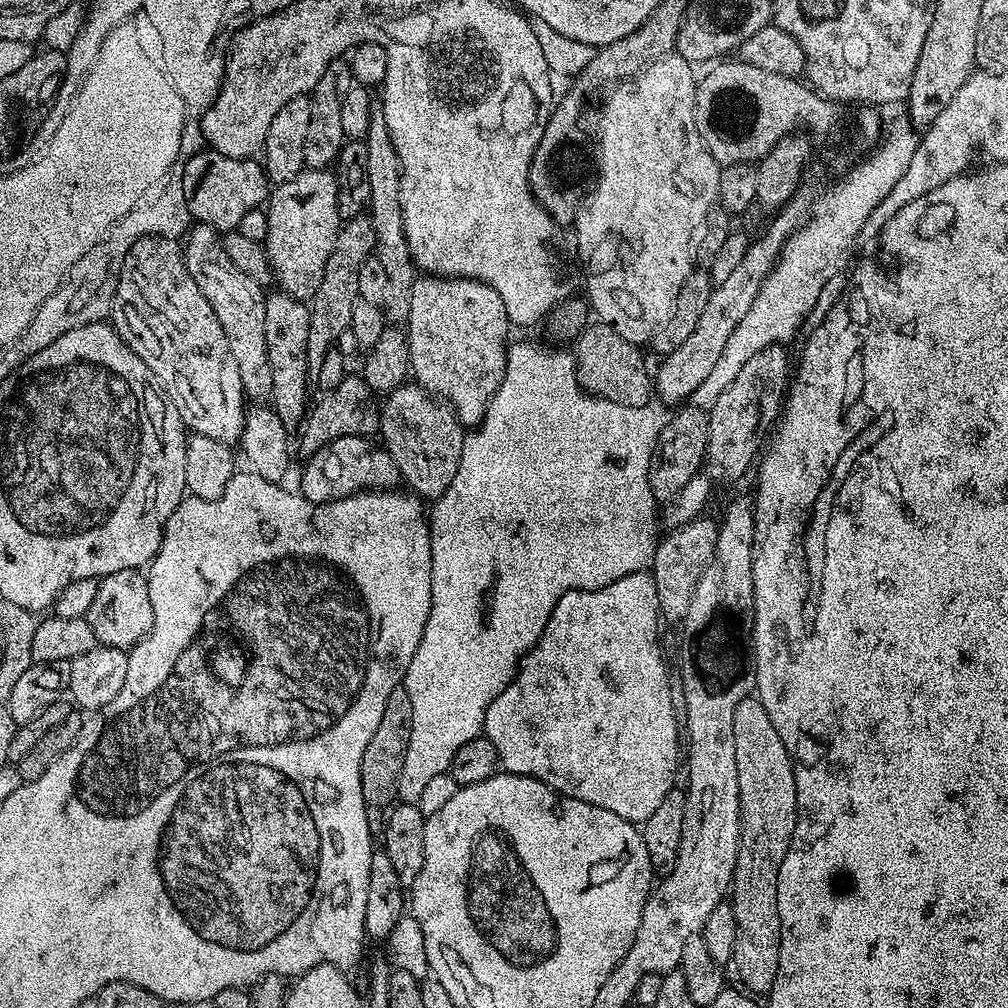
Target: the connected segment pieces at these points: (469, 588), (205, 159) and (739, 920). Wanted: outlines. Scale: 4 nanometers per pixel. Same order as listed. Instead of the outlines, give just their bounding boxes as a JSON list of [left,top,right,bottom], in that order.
[[398,340,669,802],[178,150,270,234],[730,695,796,994]]

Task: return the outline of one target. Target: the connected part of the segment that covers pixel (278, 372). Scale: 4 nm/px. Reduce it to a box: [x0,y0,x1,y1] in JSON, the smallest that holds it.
[265,290,310,430]

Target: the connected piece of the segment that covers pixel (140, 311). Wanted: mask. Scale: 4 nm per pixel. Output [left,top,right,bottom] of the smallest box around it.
[110,236,246,446]

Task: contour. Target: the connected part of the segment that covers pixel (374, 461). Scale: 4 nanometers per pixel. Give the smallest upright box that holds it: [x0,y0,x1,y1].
[299,436,401,504]

